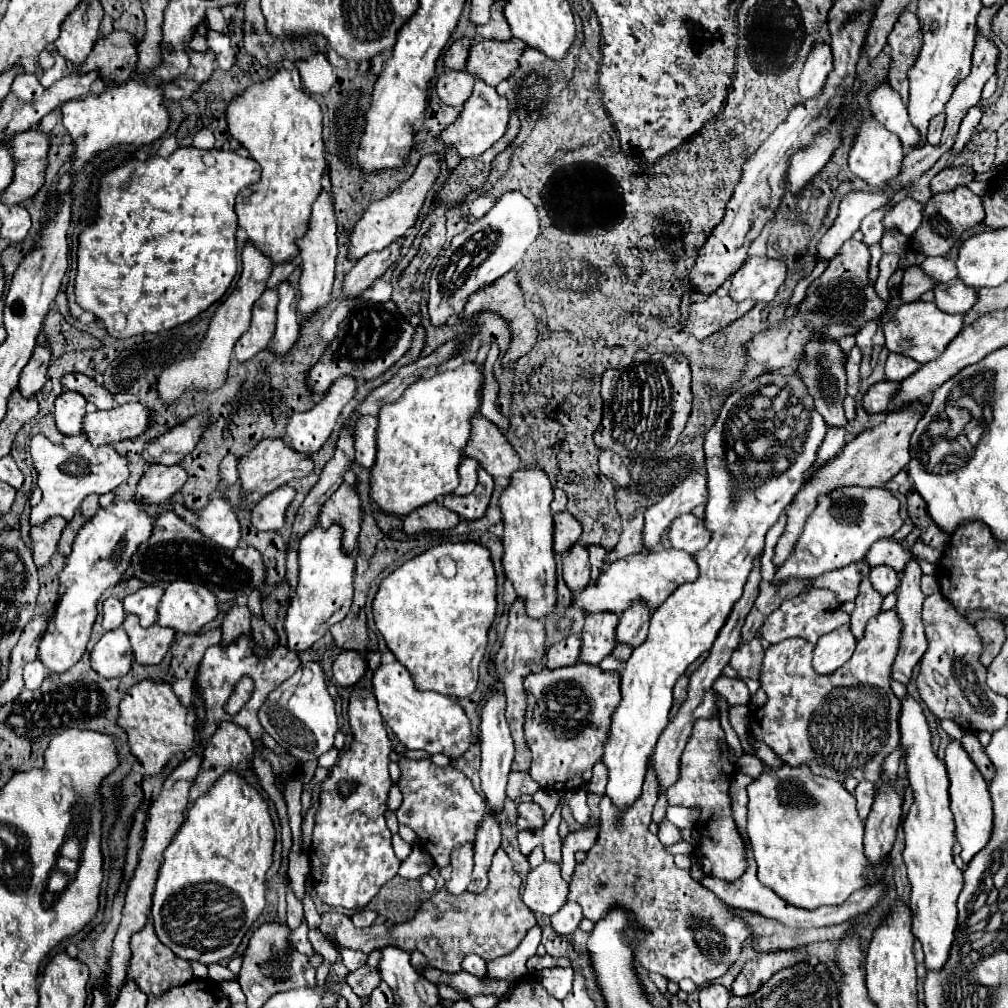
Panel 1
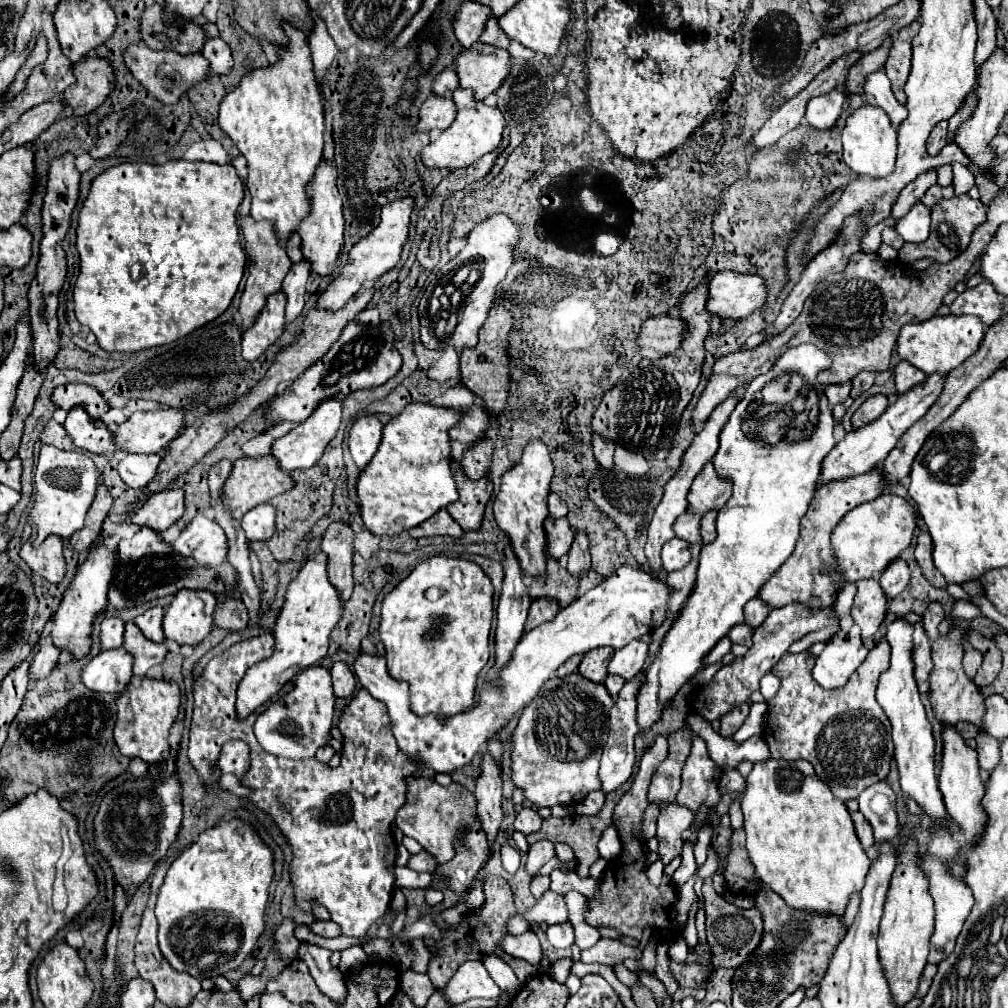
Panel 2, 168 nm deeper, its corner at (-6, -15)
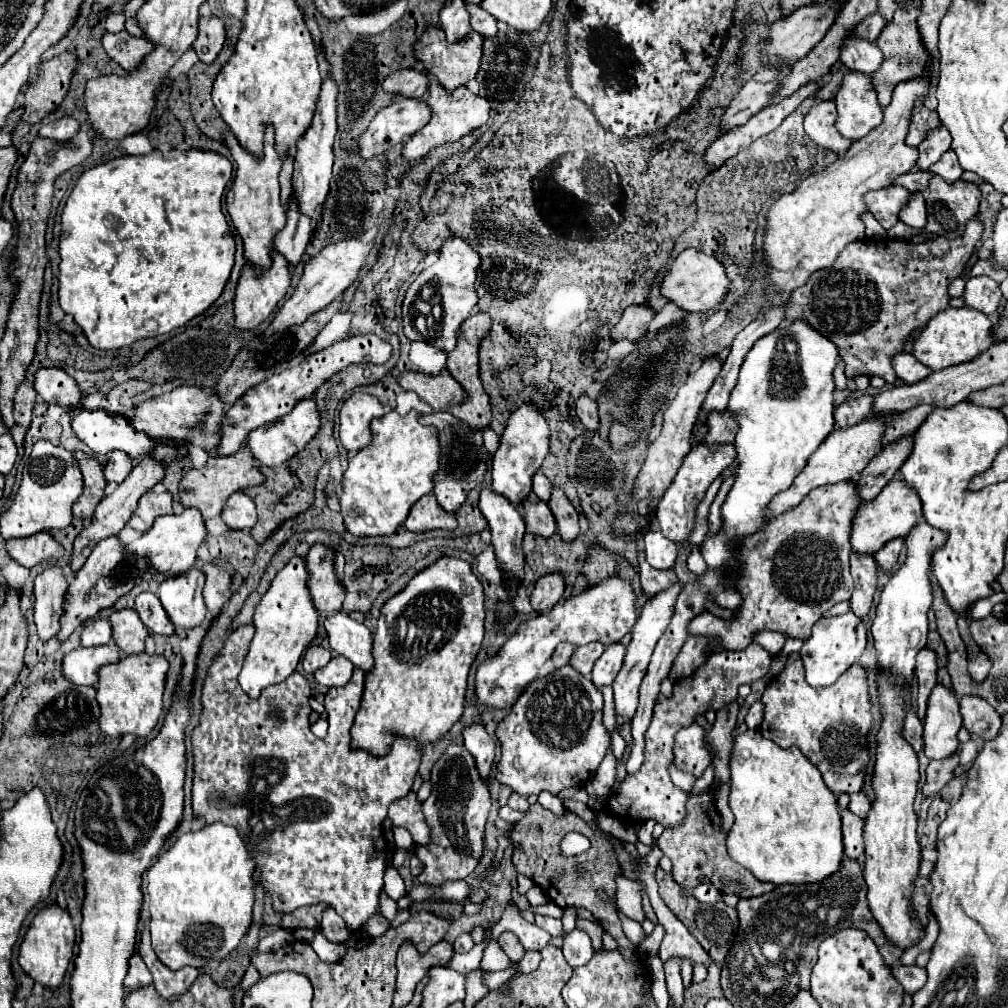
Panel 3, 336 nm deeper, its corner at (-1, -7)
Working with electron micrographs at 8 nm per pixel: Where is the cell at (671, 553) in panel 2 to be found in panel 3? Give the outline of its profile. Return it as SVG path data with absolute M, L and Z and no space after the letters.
M646 532L644 536L644 554L652 568L666 570L674 566L676 560L676 544L670 544L662 532Z

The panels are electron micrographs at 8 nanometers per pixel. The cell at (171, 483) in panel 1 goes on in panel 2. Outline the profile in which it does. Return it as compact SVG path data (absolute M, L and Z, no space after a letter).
M167 488L153 492L151 498L133 514L133 524L149 526L157 532L167 530L185 512L185 492L181 488Z

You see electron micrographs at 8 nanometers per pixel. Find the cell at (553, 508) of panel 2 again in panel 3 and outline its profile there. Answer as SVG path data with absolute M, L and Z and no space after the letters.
M538 470L538 472L534 474L534 478L532 478L532 492L534 492L538 498L542 498L544 502L548 502L548 500L550 500L550 488L552 488L550 480Z

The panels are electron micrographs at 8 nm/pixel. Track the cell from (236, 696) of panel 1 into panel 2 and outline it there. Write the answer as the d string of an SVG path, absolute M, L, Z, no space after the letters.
M319 552L305 560L297 578L289 584L285 604L273 630L275 654L269 660L249 668L245 678L239 682L235 704L237 716L245 720L259 706L263 706L273 694L277 694L283 688L285 680L293 680L301 670L319 664L327 656L329 636L333 628L339 624L341 616L343 616L343 600L339 596L339 590L329 582L327 556Z

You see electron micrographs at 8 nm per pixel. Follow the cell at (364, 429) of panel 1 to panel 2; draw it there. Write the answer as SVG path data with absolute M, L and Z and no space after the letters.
M363 416L355 420L349 432L349 450L351 450L353 462L361 472L365 470L365 466L371 462L371 458L379 448L381 430L383 430L383 424L377 420L377 416Z

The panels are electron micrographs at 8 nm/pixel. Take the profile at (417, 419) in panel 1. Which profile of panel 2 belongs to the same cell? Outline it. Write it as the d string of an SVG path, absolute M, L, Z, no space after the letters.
M413 402L383 428L383 440L375 460L371 460L357 482L361 516L371 534L401 534L459 500L457 482L451 470L449 430L461 418L463 412L455 408Z

